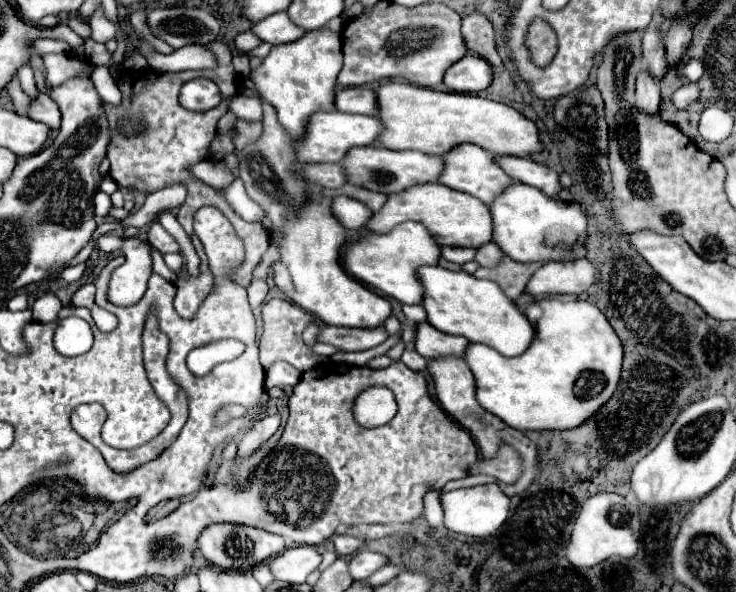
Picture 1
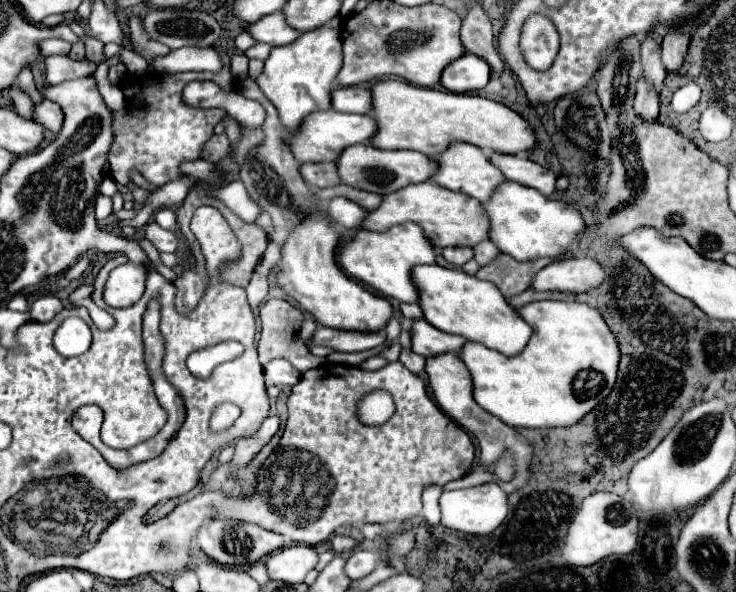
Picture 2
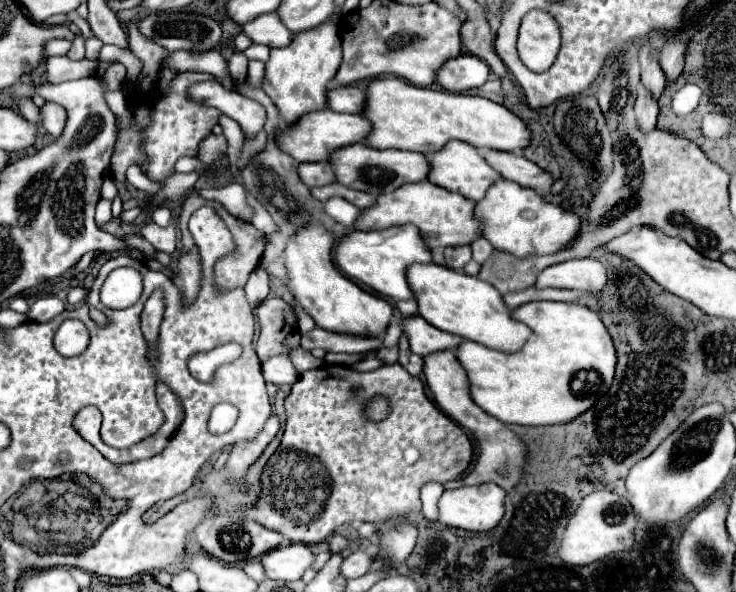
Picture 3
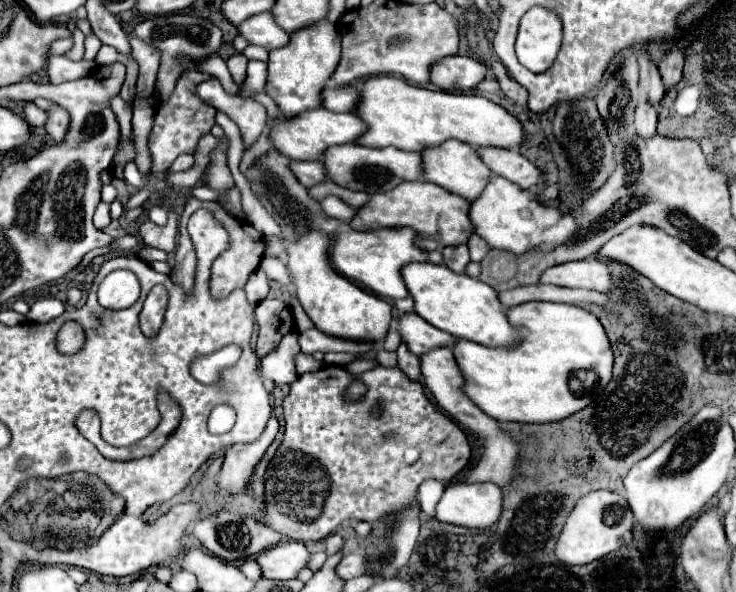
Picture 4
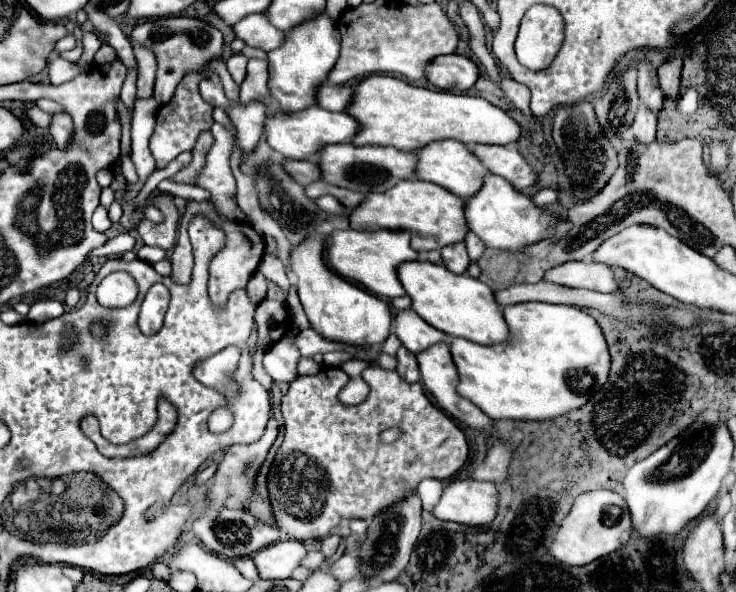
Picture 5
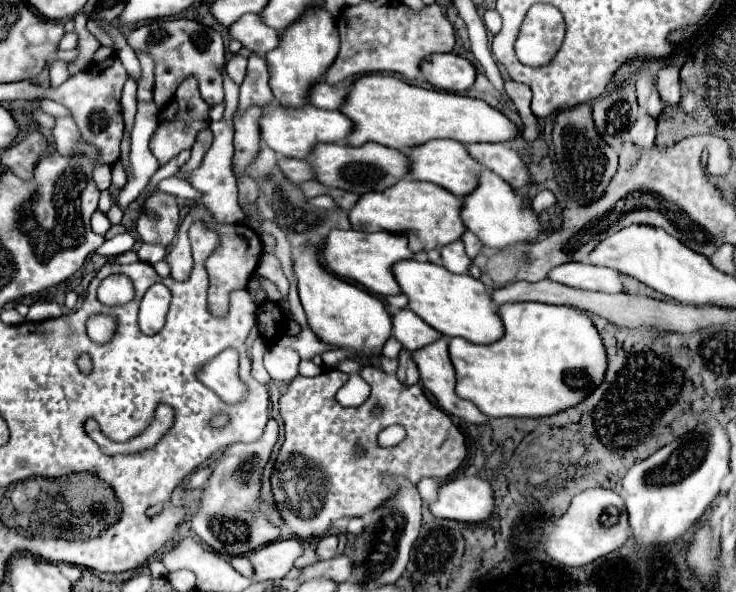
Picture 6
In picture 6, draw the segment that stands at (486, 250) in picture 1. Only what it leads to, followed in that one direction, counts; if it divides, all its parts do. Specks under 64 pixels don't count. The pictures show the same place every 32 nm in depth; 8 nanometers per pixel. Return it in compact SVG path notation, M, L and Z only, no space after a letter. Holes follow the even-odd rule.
M466 230L462 242L464 242L464 246L466 246L466 254L468 254L470 258L474 258L474 256L480 252L480 248L482 248L482 242L480 242L470 230Z

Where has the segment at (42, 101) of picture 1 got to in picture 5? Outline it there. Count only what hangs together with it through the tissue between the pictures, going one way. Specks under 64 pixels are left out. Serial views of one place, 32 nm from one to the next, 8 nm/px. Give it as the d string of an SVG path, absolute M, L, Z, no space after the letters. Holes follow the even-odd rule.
M56 114L52 118L50 134L54 136L54 142L58 148L68 148L70 140L72 140L72 132L74 132L74 124L68 114Z

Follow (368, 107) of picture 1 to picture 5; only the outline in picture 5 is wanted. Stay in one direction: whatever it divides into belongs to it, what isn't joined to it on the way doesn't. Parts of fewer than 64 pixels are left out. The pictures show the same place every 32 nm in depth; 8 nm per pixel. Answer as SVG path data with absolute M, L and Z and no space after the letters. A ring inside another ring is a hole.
M322 84L320 90L316 92L316 104L324 110L332 112L344 112L344 108L350 104L352 98L352 86L342 84L342 86L330 86Z

